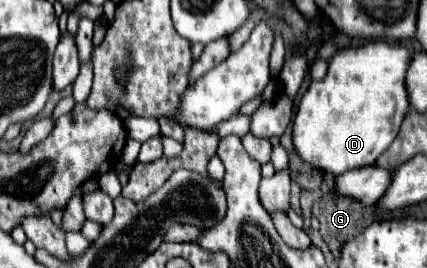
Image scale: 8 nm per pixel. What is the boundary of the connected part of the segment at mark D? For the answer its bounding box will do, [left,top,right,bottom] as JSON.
[292,42,410,176]

